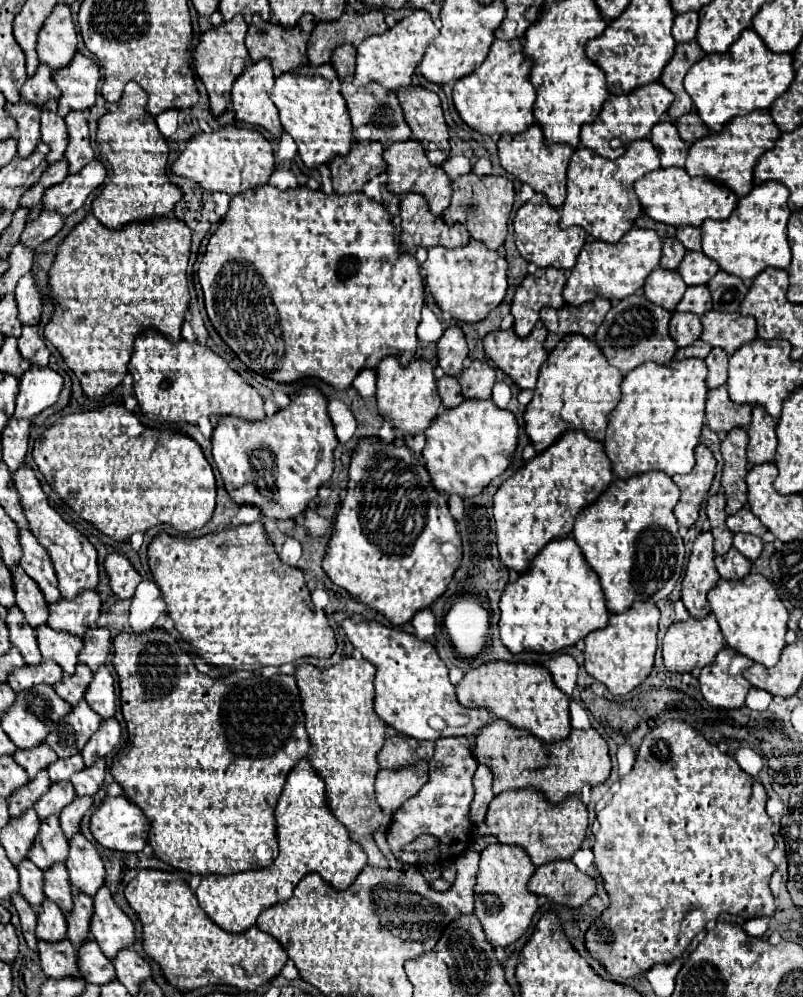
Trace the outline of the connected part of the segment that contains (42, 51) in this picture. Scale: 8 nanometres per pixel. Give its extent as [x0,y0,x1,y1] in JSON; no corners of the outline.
[38,3,76,69]

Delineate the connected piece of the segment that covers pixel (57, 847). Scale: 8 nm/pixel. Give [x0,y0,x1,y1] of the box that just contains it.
[28,817,68,871]

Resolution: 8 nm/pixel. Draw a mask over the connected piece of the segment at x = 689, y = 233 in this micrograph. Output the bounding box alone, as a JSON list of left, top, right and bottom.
[676,227,700,251]

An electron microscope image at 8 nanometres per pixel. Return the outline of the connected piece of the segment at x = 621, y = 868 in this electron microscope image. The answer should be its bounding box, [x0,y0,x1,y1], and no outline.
[584,721,774,979]

